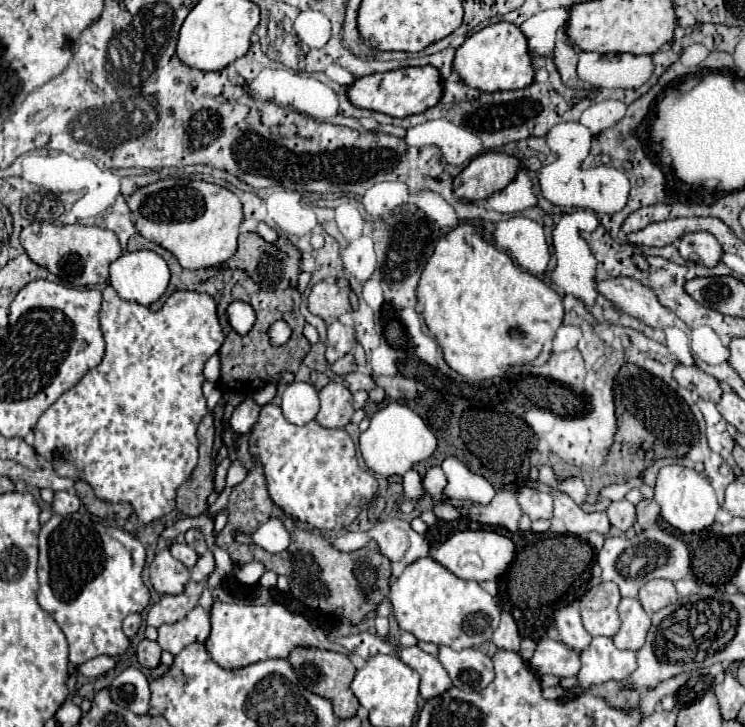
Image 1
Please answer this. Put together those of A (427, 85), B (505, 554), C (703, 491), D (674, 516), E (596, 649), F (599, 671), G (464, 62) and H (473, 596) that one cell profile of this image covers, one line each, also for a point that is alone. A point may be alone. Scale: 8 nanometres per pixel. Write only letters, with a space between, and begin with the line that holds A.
A
B
C D
E F
G
H

